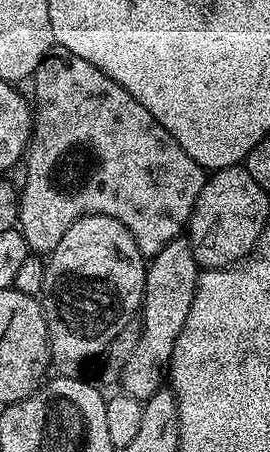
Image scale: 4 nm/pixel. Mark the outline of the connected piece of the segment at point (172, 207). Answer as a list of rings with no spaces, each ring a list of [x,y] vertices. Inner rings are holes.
[[[69,54],[47,56],[34,72],[33,84],[34,130],[30,134],[30,147],[26,149],[24,157],[26,177],[23,178],[22,184],[20,183],[17,222],[17,227],[20,229],[22,237],[26,239],[26,245],[29,246],[31,253],[48,254],[58,245],[60,238],[64,238],[64,230],[68,230],[68,226],[72,226],[72,222],[85,216],[116,218],[116,222],[120,222],[128,230],[128,234],[132,234],[140,254],[147,258],[153,258],[156,254],[160,254],[160,250],[164,250],[164,246],[179,239],[189,225],[190,216],[194,213],[194,203],[200,190],[206,184],[208,176],[204,169],[181,148],[176,142],[176,138],[172,138],[172,134],[168,134],[168,130],[164,130],[164,126],[160,126],[160,122],[156,122],[156,118],[152,118],[152,114],[148,114],[148,110],[144,110],[144,106],[140,106],[140,102],[136,102],[136,98],[132,98],[132,94],[128,94],[128,90],[124,90],[124,86],[112,82],[112,78],[108,78],[108,74],[96,70],[96,66],[92,66],[92,62],[84,62],[84,58],[76,58]]]

